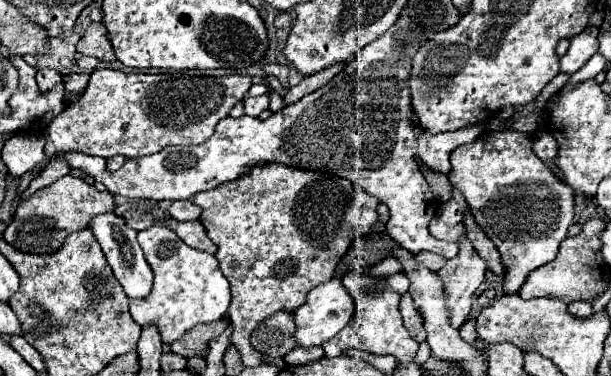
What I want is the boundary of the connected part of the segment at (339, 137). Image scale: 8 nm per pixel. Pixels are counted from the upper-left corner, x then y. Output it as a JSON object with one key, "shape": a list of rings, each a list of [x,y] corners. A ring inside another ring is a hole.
{"shape":[[[399,16],[399,20],[391,30],[387,30],[383,36],[379,36],[369,46],[365,46],[363,52],[353,62],[347,62],[331,82],[307,94],[303,100],[281,108],[267,120],[259,120],[251,116],[241,116],[235,120],[227,116],[217,124],[215,134],[207,142],[199,146],[167,146],[157,154],[127,160],[117,172],[107,170],[105,166],[107,160],[99,156],[83,156],[83,152],[67,152],[67,156],[57,156],[57,158],[67,160],[69,168],[73,170],[83,170],[91,174],[97,182],[105,184],[111,194],[121,194],[127,198],[151,198],[151,200],[189,200],[197,192],[213,190],[223,182],[241,178],[251,164],[259,166],[267,162],[277,162],[303,170],[329,172],[351,180],[357,188],[365,190],[367,194],[375,196],[379,202],[389,206],[391,220],[387,222],[387,234],[395,242],[399,242],[399,246],[407,248],[411,254],[429,250],[445,258],[455,258],[459,252],[457,244],[433,240],[433,236],[429,234],[429,222],[437,213],[438,204],[435,203],[436,200],[429,190],[425,176],[421,174],[421,164],[437,172],[449,172],[451,170],[449,154],[457,146],[473,142],[485,130],[485,124],[473,124],[471,128],[461,128],[459,132],[431,134],[431,132],[423,132],[421,126],[413,120],[411,92],[407,80],[411,72],[411,60],[425,42],[427,36],[424,36],[421,27],[409,16]]]}

